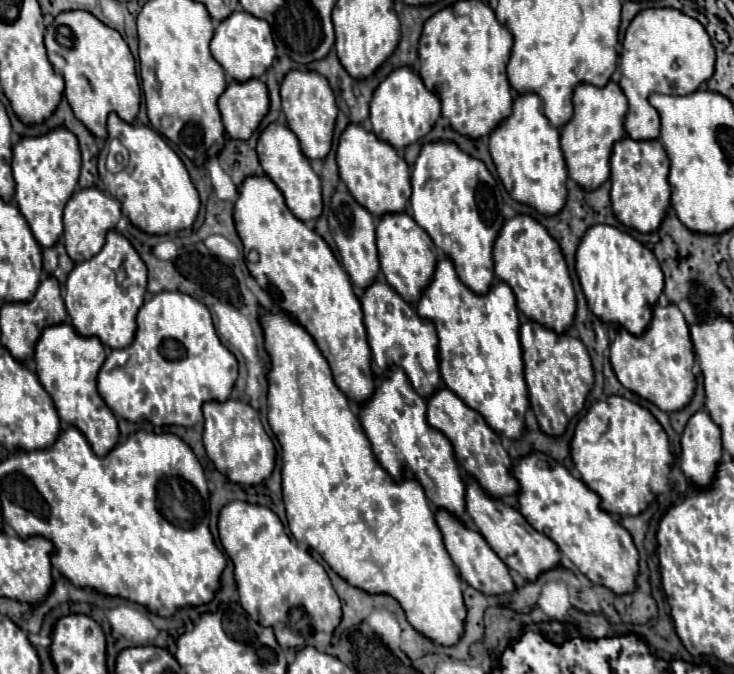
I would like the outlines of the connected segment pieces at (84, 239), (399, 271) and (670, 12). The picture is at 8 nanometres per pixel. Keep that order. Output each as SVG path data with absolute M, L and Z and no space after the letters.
M80 189L70 197L70 201L64 209L64 243L66 243L68 257L74 263L88 261L102 249L106 233L110 229L114 229L122 217L120 207L122 205L118 199L114 199L112 195L108 195L100 189Z
M388 213L380 217L376 227L376 241L378 241L378 255L386 283L406 301L416 303L422 297L422 291L430 285L436 263L438 263L438 249L432 245L432 239L408 213Z
M646 9L638 13L626 29L622 43L620 87L628 99L626 135L634 141L650 141L660 135L660 117L648 103L652 93L690 95L714 75L714 47L706 29L692 17L676 13L676 9Z

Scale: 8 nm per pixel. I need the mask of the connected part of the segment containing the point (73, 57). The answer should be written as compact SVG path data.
M66 11L60 13L46 29L46 51L54 71L66 81L64 95L72 111L94 137L106 139L106 117L110 111L118 113L122 121L134 123L142 95L134 57L118 31L106 27L92 13Z

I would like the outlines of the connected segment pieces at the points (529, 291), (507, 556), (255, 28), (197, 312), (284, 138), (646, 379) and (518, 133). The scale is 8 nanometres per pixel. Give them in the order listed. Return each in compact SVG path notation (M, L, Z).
M516 215L506 221L494 243L494 273L498 281L506 283L516 297L516 305L524 317L552 329L566 333L576 315L576 295L572 279L556 241L548 231L528 215Z
M470 479L466 489L466 511L470 519L474 521L476 529L482 533L482 537L488 541L488 545L494 549L494 553L516 573L520 573L526 581L536 581L542 573L556 569L562 563L562 555L558 545L548 539L546 535L538 533L520 511L510 507L502 499L490 497L474 479Z
M244 11L232 13L228 19L224 19L218 25L214 39L210 43L210 49L212 49L212 57L224 67L226 75L234 81L248 81L248 79L260 77L272 65L276 57L276 47L272 41L270 25Z
M162 291L146 301L138 311L136 339L126 349L110 351L98 375L98 391L108 407L126 421L192 427L202 423L202 403L226 401L238 379L236 357L220 343L212 315L206 305L180 291Z
M282 123L268 125L260 139L258 139L258 157L264 169L264 175L272 179L272 183L282 191L288 209L304 223L314 221L322 215L322 191L320 191L320 177L312 171L310 161L304 157L298 145L298 137Z
M672 303L668 307L654 307L652 321L644 335L636 337L618 329L616 339L610 345L610 363L618 381L666 413L682 411L690 403L696 389L696 377L692 371L694 361L696 355L688 323L680 309Z
M526 93L514 99L512 115L490 133L490 153L500 181L514 201L530 205L542 215L556 215L564 209L568 173L560 149L560 131L542 113L542 99L538 95Z

